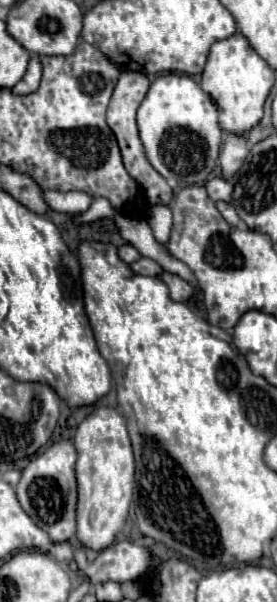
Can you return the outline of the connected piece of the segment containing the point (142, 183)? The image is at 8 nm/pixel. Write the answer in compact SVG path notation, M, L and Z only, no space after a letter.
M125 71L121 73L117 85L115 85L115 91L111 95L111 103L109 103L109 109L107 109L107 125L111 127L111 131L115 133L117 137L117 143L119 143L119 149L121 149L121 157L123 157L123 165L127 169L127 173L139 183L139 187L145 191L145 197L149 199L151 205L157 205L157 203L163 203L167 205L173 197L173 189L167 185L167 181L149 165L145 153L143 153L143 145L141 145L141 139L139 139L139 133L137 133L137 125L135 125L135 113L137 113L137 107L141 105L145 93L149 89L149 79L147 75L139 73L139 71Z

